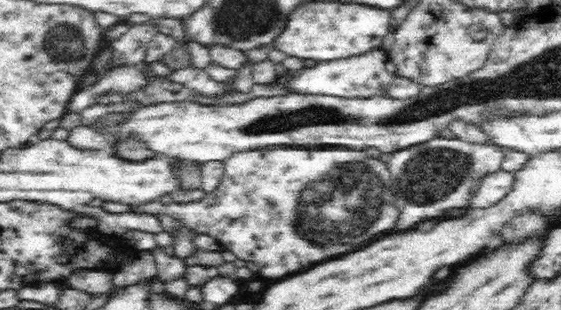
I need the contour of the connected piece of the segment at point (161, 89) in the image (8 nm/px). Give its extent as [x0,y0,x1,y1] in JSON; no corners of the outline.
[96,64,201,107]

